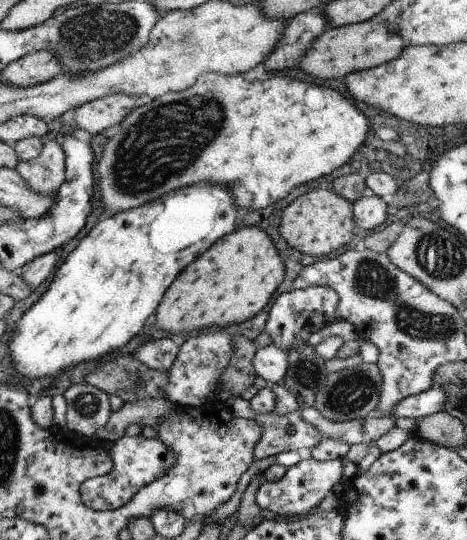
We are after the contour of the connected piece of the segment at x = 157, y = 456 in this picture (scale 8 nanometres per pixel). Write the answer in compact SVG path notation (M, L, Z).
M123 435L123 438L109 444L109 450L112 469L119 478L119 492L129 494L129 496L115 496L115 498L131 498L135 493L139 493L143 486L148 486L153 480L161 478L175 464L175 456L169 452L169 448L163 442L149 440L141 435L136 437Z

